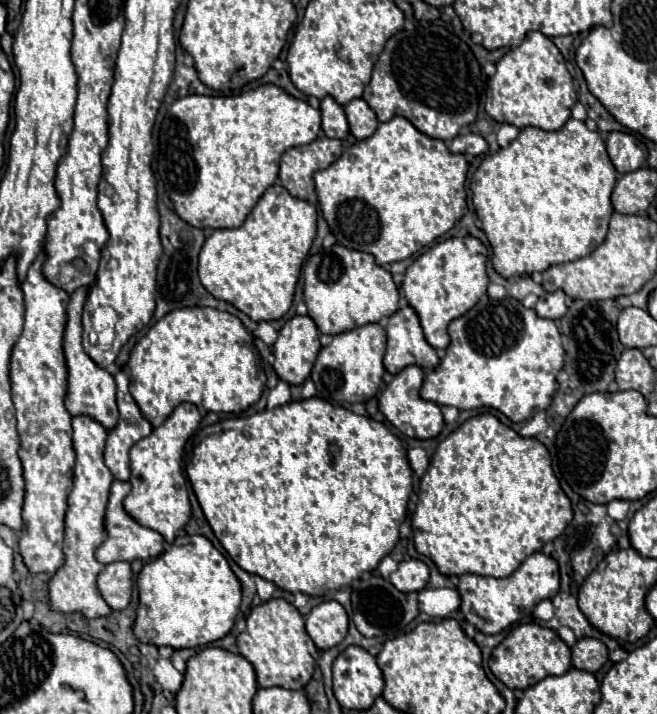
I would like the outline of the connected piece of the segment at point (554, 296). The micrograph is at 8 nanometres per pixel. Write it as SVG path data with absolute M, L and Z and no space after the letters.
M561 290L545 294L543 298L539 298L539 302L535 304L535 312L541 318L551 318L551 320L559 320L565 312L567 312L567 304L565 304L565 294Z

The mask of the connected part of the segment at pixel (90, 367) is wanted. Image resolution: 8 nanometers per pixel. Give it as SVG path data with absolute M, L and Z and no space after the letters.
M79 288L71 294L69 304L67 304L67 324L65 324L65 336L63 336L63 352L65 352L65 360L67 360L65 406L67 406L71 416L87 414L87 416L95 418L97 422L101 422L109 430L119 420L119 412L117 412L117 404L115 404L115 380L107 370L97 366L85 354L85 350L81 346L81 332L83 332L83 328L81 328L81 310L83 310L85 296L87 296L87 288Z

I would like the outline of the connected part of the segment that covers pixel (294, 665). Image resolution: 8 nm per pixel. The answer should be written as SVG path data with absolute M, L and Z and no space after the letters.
M273 598L251 610L245 630L237 634L237 650L255 668L259 688L281 686L287 690L303 690L315 670L313 652L317 648L305 630L305 620L297 608L283 598Z

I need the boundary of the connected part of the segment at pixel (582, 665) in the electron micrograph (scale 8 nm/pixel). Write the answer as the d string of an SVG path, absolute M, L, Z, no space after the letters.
M581 638L571 648L571 662L575 668L585 672L597 672L609 658L609 652L605 644L601 644L595 638Z

